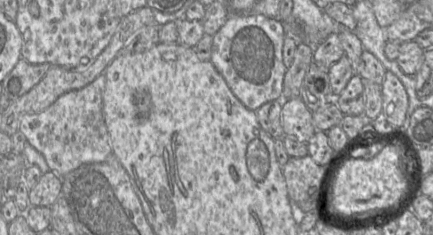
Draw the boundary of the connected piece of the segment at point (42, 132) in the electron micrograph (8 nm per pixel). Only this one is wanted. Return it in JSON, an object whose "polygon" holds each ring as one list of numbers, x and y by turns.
{"polygon":[[102,73,85,87,61,95,44,111,26,114,20,120,19,131,45,158,50,171,60,177,84,164,103,162,113,154,103,113,105,84,106,77]]}

